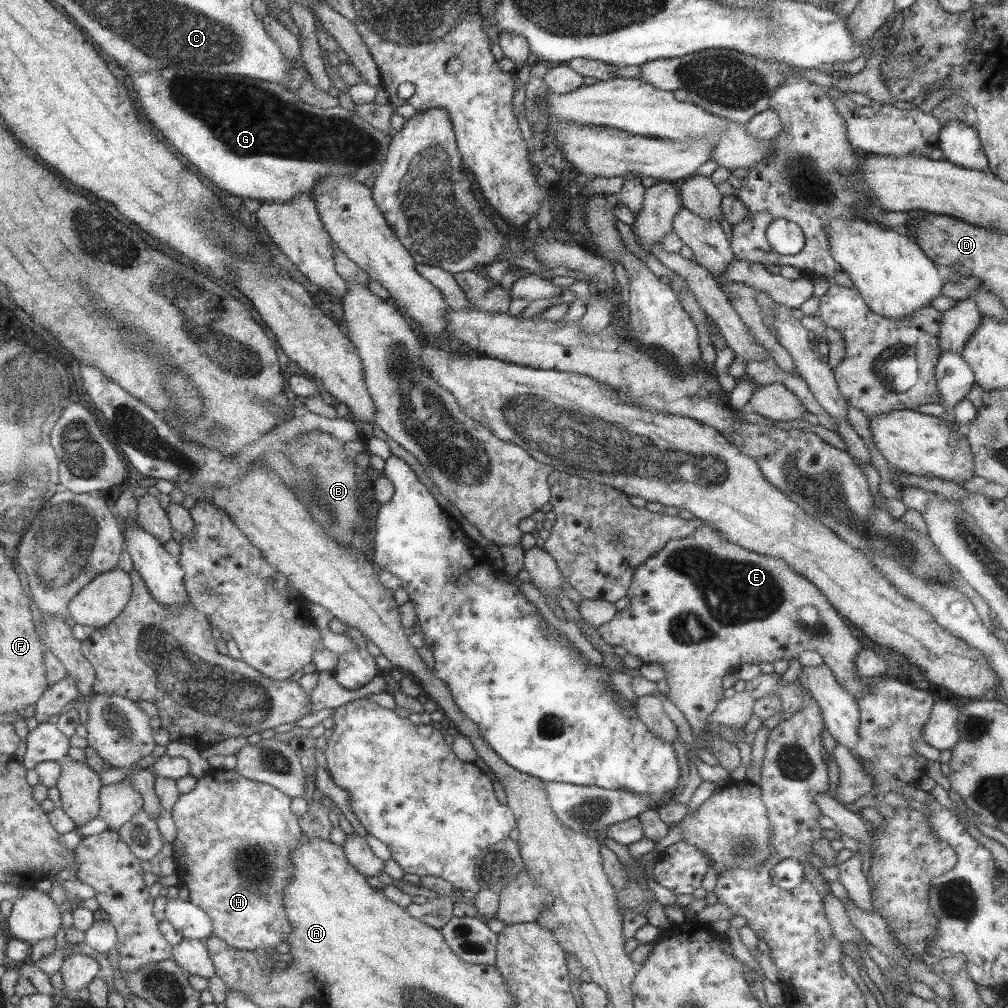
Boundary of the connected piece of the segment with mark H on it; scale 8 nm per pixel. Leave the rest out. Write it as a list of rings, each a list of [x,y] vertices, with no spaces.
[[[233,769],[198,779],[195,788],[180,795],[172,808],[177,834],[171,844],[180,864],[177,879],[188,888],[189,901],[212,916],[214,934],[235,948],[277,948],[277,944],[288,942],[293,932],[284,906],[285,890],[296,879],[292,850],[304,838],[301,817],[292,811],[293,801],[281,789],[251,780]]]

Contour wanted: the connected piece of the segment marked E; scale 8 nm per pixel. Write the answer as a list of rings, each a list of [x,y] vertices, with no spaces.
[[[702,524],[685,538],[668,540],[655,556],[636,568],[625,596],[629,600],[628,609],[617,611],[612,620],[597,628],[597,634],[607,645],[621,646],[626,654],[638,657],[643,665],[657,664],[663,668],[663,680],[668,686],[666,699],[681,711],[692,730],[696,747],[700,747],[709,713],[723,694],[721,676],[737,664],[772,664],[778,659],[795,659],[805,651],[814,651],[823,658],[822,664],[830,668],[845,692],[855,699],[863,698],[865,688],[874,678],[859,679],[855,675],[855,656],[861,646],[835,610],[831,610],[832,603],[819,591],[782,560],[731,544],[716,530]]]

